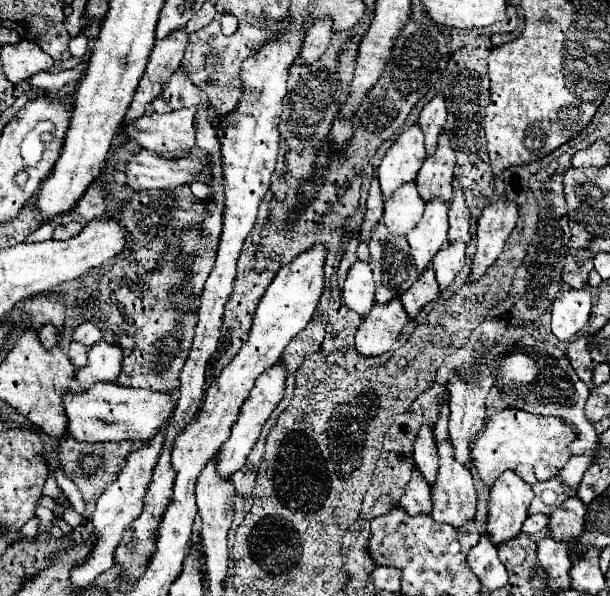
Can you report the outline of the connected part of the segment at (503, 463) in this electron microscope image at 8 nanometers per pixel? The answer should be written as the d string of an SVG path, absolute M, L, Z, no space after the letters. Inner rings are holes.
M503 409L497 411L495 415L489 417L489 421L485 423L485 429L477 435L475 443L473 443L473 459L475 459L475 467L479 477L487 483L487 487L493 485L493 481L507 469L517 471L527 483L531 483L533 491L535 491L535 499L529 507L529 513L553 513L569 495L561 485L561 477L555 475L549 481L539 481L533 475L533 465L537 461L547 461L549 465L563 469L563 465L567 463L567 459L571 457L567 445L575 439L575 433L569 425L565 425L561 419L557 417L541 417L541 415L531 415L527 411L521 409ZM545 491L553 491L555 493L555 501L545 503L543 501L543 493Z

